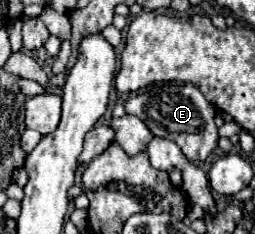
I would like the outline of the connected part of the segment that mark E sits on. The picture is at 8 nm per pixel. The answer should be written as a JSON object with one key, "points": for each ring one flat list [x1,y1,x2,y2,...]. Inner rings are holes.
{"points":[[166,83,160,89,156,85,128,99,126,113,140,117,156,137,174,141,190,161,204,161,218,145,218,127,214,125,216,109,210,101,206,101,196,85]]}

